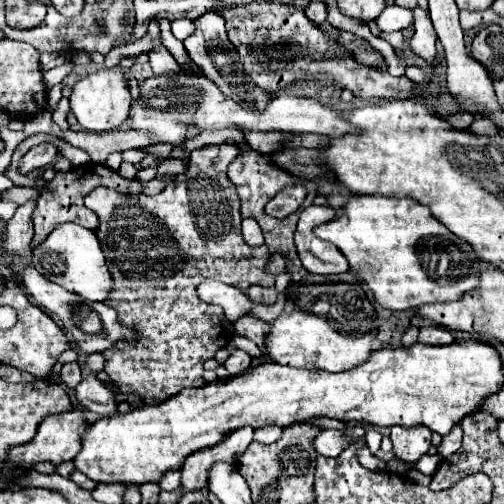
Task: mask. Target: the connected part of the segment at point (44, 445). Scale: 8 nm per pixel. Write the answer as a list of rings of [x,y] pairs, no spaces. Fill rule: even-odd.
[[[72,409],[72,411],[64,411],[60,413],[60,417],[46,417],[40,427],[36,437],[20,447],[12,447],[8,453],[8,463],[16,465],[16,467],[30,467],[42,461],[48,461],[52,465],[60,465],[66,461],[72,461],[78,453],[80,453],[80,435],[84,435],[84,427],[88,425],[84,411],[80,409]]]

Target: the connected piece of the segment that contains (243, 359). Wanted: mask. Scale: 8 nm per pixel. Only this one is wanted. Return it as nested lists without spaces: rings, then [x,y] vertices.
[[[236,349],[234,353],[230,353],[230,357],[224,363],[228,373],[234,373],[234,375],[244,373],[250,365],[252,365],[252,357],[246,351],[242,351],[242,349]]]

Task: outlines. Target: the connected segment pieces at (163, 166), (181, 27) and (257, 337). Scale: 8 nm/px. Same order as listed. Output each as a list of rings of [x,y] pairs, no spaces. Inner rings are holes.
[[[176,157],[176,159],[166,159],[158,165],[158,175],[180,175],[188,169],[188,157]]]
[[[178,19],[178,21],[174,21],[172,23],[172,33],[180,39],[180,41],[184,41],[190,33],[194,33],[196,31],[196,25],[190,21],[190,19]]]
[[[246,315],[246,317],[242,317],[242,319],[234,325],[234,331],[236,331],[238,335],[244,335],[244,337],[252,339],[252,341],[264,351],[264,349],[266,349],[266,341],[264,341],[264,339],[266,339],[266,335],[268,335],[268,327],[270,327],[270,323],[258,319],[258,317]]]

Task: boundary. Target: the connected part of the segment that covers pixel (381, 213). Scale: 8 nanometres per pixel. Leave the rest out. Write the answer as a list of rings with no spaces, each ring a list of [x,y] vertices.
[[[360,195],[348,201],[344,209],[338,211],[338,217],[330,223],[316,227],[314,231],[320,239],[334,243],[350,263],[354,271],[374,293],[376,301],[390,311],[408,311],[418,309],[428,303],[456,301],[464,293],[478,287],[478,275],[482,273],[484,263],[478,259],[474,249],[444,225],[440,225],[426,205],[416,203],[414,199],[396,199],[382,195]]]

